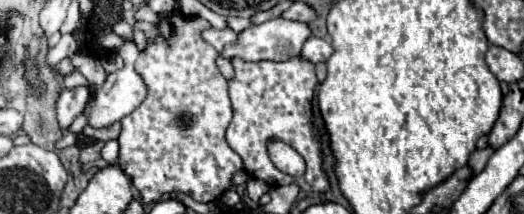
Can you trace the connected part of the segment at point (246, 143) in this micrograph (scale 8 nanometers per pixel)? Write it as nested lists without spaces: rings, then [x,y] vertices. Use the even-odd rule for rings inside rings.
[[[290,58],[286,62],[232,62],[236,76],[228,82],[234,118],[228,126],[226,140],[230,148],[242,158],[248,176],[264,180],[268,186],[298,184],[304,192],[328,192],[330,180],[322,166],[320,136],[312,118],[312,98],[316,90],[314,64],[302,62],[302,58]],[[280,140],[292,146],[306,162],[304,176],[296,178],[278,170],[270,156],[268,144]]]

